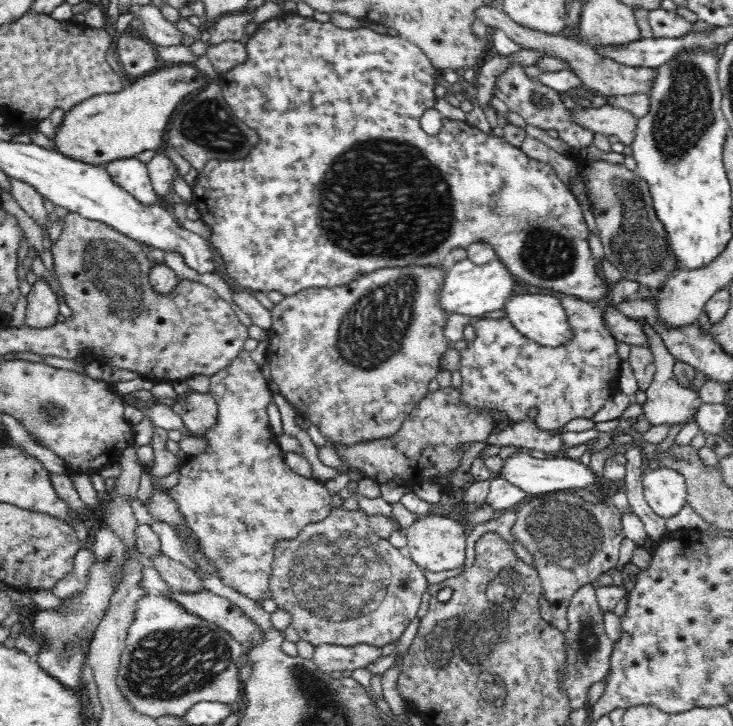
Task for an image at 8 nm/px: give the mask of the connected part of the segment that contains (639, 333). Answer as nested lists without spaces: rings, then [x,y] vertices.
[[[615,306],[604,308],[604,319],[616,340],[629,345],[648,346],[648,336],[638,321],[628,319]]]

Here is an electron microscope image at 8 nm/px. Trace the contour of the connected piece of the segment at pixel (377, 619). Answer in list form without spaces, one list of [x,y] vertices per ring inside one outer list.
[[[338,507],[332,509],[328,516],[325,517],[325,520],[306,525],[297,538],[281,541],[275,546],[275,556],[269,580],[271,596],[278,605],[278,609],[286,610],[292,615],[292,624],[298,632],[300,640],[306,640],[306,642],[310,642],[314,646],[319,644],[337,644],[351,647],[357,644],[370,644],[382,647],[398,640],[408,628],[410,622],[416,618],[416,612],[420,608],[422,596],[429,588],[428,580],[423,574],[424,570],[418,567],[405,551],[397,550],[389,543],[388,539],[380,539],[374,534],[370,529],[368,517],[362,509],[348,510]]]

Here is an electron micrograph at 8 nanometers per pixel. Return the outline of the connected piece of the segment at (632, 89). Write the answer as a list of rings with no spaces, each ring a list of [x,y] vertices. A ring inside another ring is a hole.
[[[482,5],[478,10],[475,10],[475,18],[482,20],[490,30],[492,28],[501,29],[503,35],[507,35],[509,39],[522,46],[523,49],[536,50],[546,56],[566,60],[569,64],[569,71],[574,72],[588,89],[610,98],[619,98],[620,96],[628,96],[628,94],[645,94],[649,98],[653,81],[657,78],[656,69],[624,66],[610,58],[597,54],[595,48],[590,44],[580,44],[564,34],[553,35],[522,26],[510,19],[503,10],[499,11],[492,6]]]

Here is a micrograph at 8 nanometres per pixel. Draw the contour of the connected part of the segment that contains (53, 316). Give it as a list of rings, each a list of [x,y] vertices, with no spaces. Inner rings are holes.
[[[37,277],[27,294],[25,328],[50,328],[57,324],[58,297],[50,285]]]

